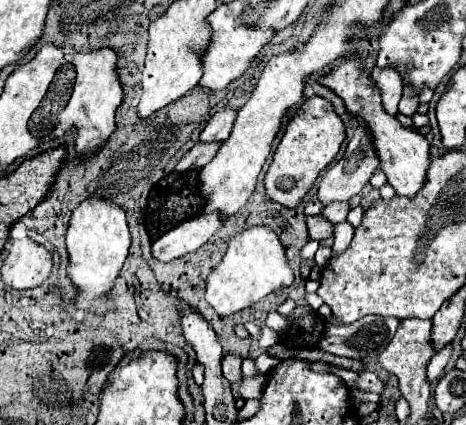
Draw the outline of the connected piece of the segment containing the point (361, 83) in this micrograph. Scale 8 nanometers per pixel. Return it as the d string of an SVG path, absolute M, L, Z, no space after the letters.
M351 56L343 60L337 68L333 68L329 74L319 78L319 84L335 92L343 104L349 116L363 122L367 132L371 134L371 142L375 148L375 154L379 158L379 168L387 176L387 182L395 188L397 194L413 198L417 190L425 184L425 170L429 168L429 144L425 136L421 136L413 128L405 128L395 116L389 116L381 106L381 94L375 84L375 80L365 72L365 60L361 56Z

